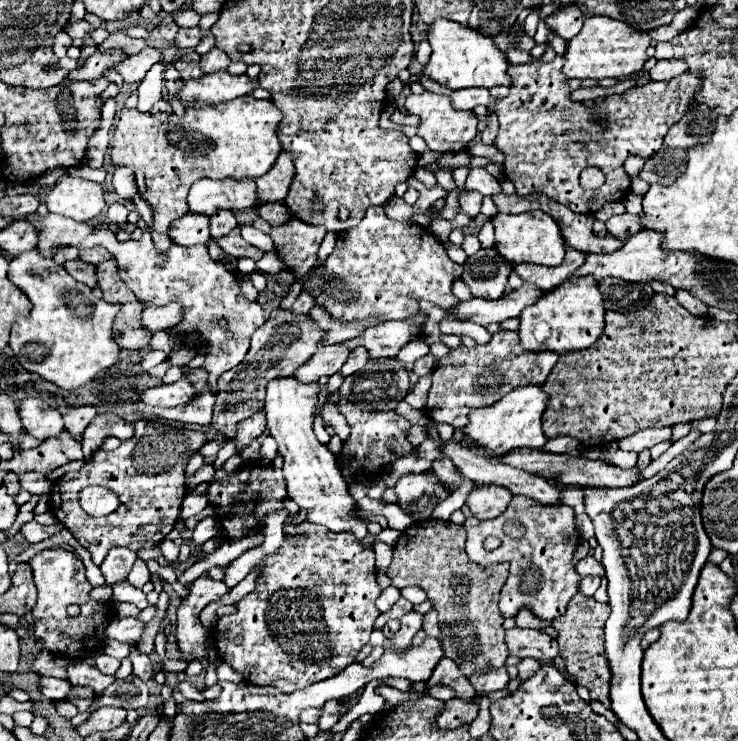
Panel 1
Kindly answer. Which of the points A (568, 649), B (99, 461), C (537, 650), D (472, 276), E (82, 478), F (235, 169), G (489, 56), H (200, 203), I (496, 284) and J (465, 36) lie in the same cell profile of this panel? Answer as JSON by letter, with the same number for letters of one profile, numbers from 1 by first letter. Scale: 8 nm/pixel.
{"A":1,"B":2,"C":3,"D":4,"E":2,"F":5,"G":6,"H":7,"I":4,"J":6}

